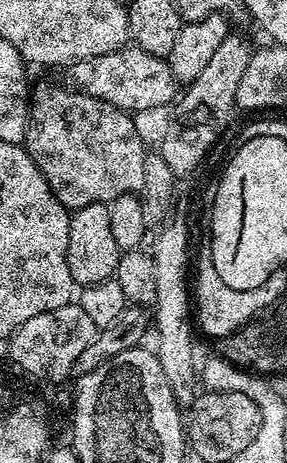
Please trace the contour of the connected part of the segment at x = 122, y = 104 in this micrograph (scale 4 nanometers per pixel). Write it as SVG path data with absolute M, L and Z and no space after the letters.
M123 47L108 55L75 61L68 72L69 84L77 92L112 103L117 109L125 109L131 115L149 108L173 106L180 93L180 85L174 80L169 60L148 55L148 51L137 47Z

